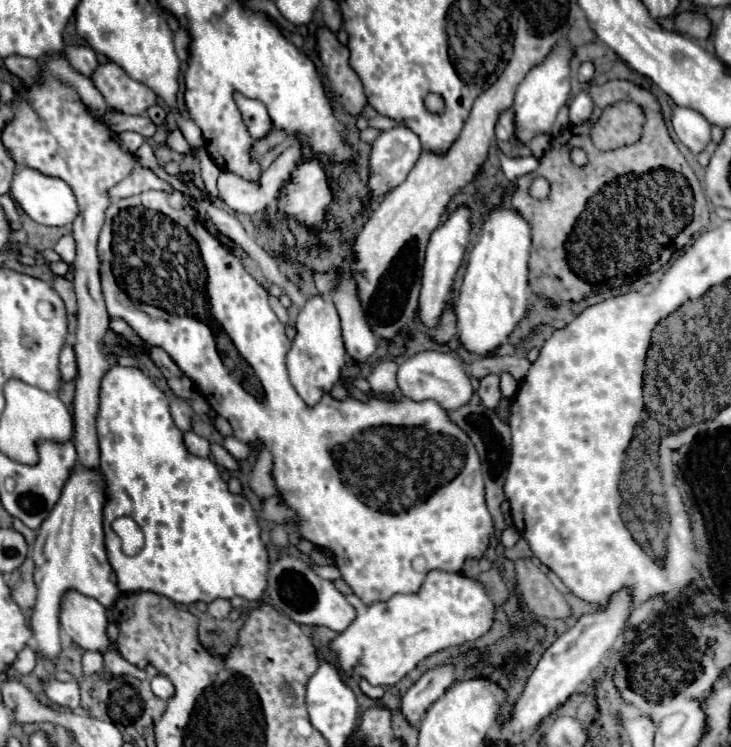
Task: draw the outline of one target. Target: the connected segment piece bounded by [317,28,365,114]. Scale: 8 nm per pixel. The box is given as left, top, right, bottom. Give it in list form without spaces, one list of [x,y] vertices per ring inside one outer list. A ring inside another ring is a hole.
[[[327,28],[317,32],[317,50],[327,68],[331,90],[351,114],[359,114],[365,106],[365,94],[357,72],[349,66],[349,50],[341,46],[335,34]]]

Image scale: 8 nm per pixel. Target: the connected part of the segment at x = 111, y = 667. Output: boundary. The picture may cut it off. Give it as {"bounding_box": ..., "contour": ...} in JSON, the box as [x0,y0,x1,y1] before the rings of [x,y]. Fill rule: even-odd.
{"bounding_box":[103,650,145,678],"contour":[[[107,650],[103,654],[105,658],[105,666],[103,666],[103,676],[119,676],[119,674],[129,674],[129,676],[137,676],[137,678],[145,678],[145,670],[139,670],[137,666],[125,662],[117,652],[113,650]]]}

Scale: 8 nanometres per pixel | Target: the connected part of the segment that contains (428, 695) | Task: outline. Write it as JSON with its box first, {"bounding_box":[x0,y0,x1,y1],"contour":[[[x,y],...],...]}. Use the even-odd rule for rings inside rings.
{"bounding_box":[401,664,455,728],"contour":[[[443,664],[425,672],[401,698],[401,712],[405,720],[415,728],[429,710],[429,706],[453,684],[455,664]]]}

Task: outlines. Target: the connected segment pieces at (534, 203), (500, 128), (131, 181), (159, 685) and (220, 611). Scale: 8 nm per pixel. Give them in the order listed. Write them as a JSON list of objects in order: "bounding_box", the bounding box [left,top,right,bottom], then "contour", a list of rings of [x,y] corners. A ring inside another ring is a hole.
[{"bounding_box":[509,80,709,304],"contour":[[[609,80],[603,86],[591,86],[589,94],[595,102],[593,108],[593,116],[589,120],[599,120],[601,112],[619,102],[619,100],[627,100],[627,102],[635,102],[641,106],[641,110],[645,112],[645,128],[651,128],[653,132],[647,136],[643,134],[643,138],[631,146],[619,148],[619,150],[611,150],[611,152],[603,152],[599,148],[595,148],[595,144],[591,142],[591,124],[585,122],[581,126],[565,126],[557,136],[551,138],[551,148],[543,154],[543,158],[539,160],[539,168],[531,174],[525,174],[521,178],[517,178],[517,192],[511,196],[509,204],[513,204],[513,208],[517,208],[517,212],[521,212],[521,216],[525,216],[525,220],[529,220],[531,228],[533,228],[533,248],[531,248],[531,258],[529,258],[529,282],[535,294],[549,298],[553,304],[557,302],[569,302],[569,300],[581,300],[585,296],[589,296],[591,284],[583,282],[571,268],[569,268],[569,258],[567,258],[567,238],[569,232],[573,230],[573,224],[577,222],[577,216],[581,214],[581,208],[585,208],[589,196],[593,196],[602,186],[614,181],[617,176],[625,176],[625,172],[649,172],[653,168],[669,168],[681,176],[687,178],[687,182],[693,188],[693,214],[709,214],[707,210],[707,200],[703,194],[703,188],[693,172],[693,168],[687,164],[687,160],[683,158],[683,154],[679,152],[679,148],[675,146],[675,142],[671,140],[667,126],[663,124],[663,116],[659,110],[659,102],[657,98],[647,92],[645,88],[633,86],[627,80]],[[573,148],[581,148],[587,152],[589,162],[579,168],[571,162],[569,152]],[[535,178],[545,178],[551,186],[549,196],[543,200],[537,200],[529,194],[531,182]]]},{"bounding_box":[495,110,513,142],"contour":[[[505,110],[497,124],[495,124],[495,138],[497,140],[505,140],[505,142],[513,142],[513,112]]]},{"bounding_box":[109,166,167,200],"contour":[[[137,166],[121,184],[117,184],[113,190],[109,190],[109,194],[113,196],[113,200],[119,200],[119,198],[133,196],[133,194],[141,194],[141,192],[151,190],[151,188],[165,190],[167,182],[161,180],[159,176],[155,176],[149,168]]]},{"bounding_box":[151,676,175,700],"contour":[[[155,676],[155,678],[151,680],[151,690],[153,690],[153,694],[155,694],[157,698],[163,698],[163,700],[169,700],[169,698],[173,696],[173,692],[175,692],[171,680],[165,678],[165,676]]]},{"bounding_box":[207,600,233,618],"contour":[[[213,600],[213,602],[207,606],[207,612],[209,612],[213,618],[227,618],[231,610],[233,610],[233,606],[231,606],[229,600]]]}]

